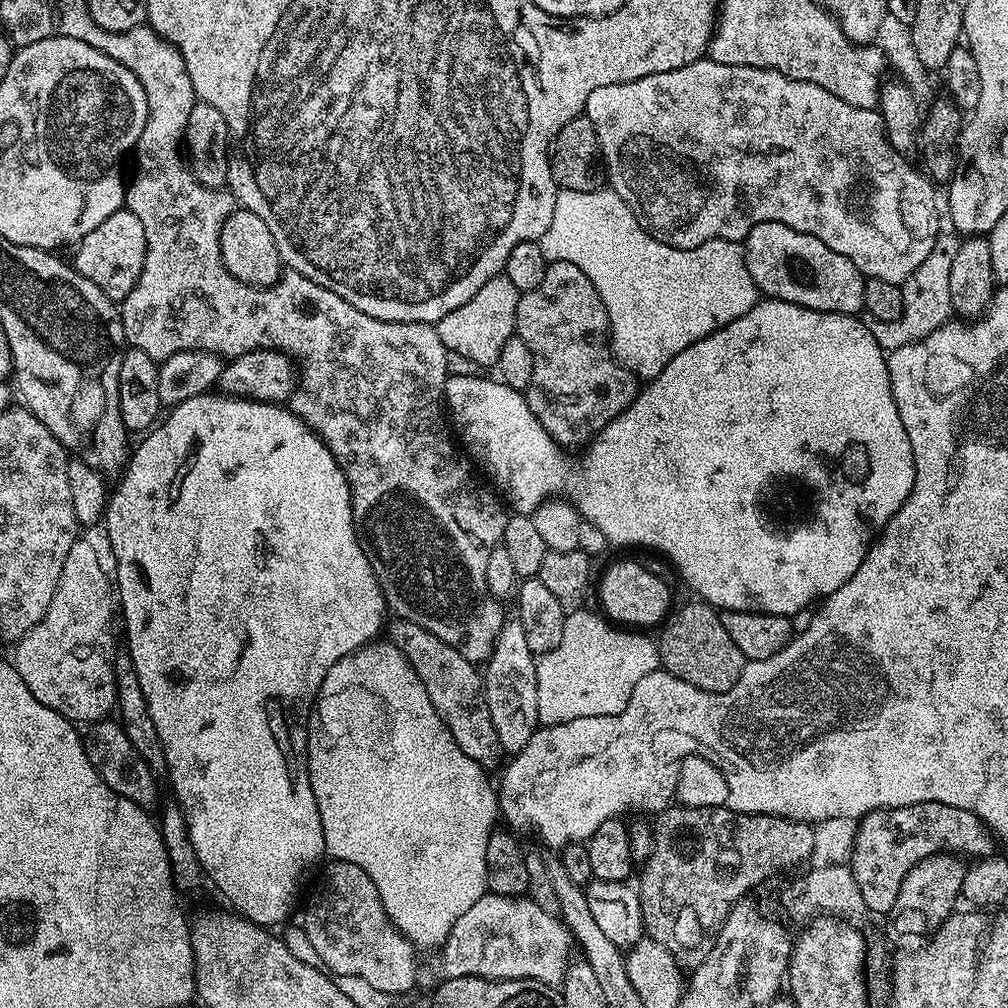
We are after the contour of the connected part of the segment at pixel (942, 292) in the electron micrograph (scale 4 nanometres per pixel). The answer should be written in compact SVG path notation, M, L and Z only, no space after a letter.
M942 232L937 236L930 254L926 256L918 270L906 280L902 286L905 297L905 308L896 320L882 321L867 311L861 311L858 319L875 336L881 349L892 351L910 342L920 341L930 333L947 323L953 317L952 303L950 302L950 275L954 254L957 253L959 237L952 232Z

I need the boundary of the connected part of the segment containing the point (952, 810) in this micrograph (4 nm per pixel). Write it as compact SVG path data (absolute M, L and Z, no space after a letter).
M922 802L901 808L880 808L857 823L850 867L865 909L869 913L888 914L892 911L902 880L914 866L918 866L918 862L927 856L944 853L983 858L991 853L991 844L994 844L991 833L982 820L969 811L946 803Z

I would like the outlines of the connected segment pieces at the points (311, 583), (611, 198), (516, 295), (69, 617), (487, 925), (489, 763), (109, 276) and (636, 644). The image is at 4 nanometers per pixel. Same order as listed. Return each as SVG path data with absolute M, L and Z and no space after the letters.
M203 394L196 397L186 398L181 404L174 405L170 411L143 437L140 445L131 449L128 462L119 473L116 488L111 489L108 504L104 508L102 528L108 531L108 544L112 547L112 556L116 559L116 572L114 568L114 584L118 589L118 608L124 611L124 632L128 635L126 651L134 662L134 670L138 674L138 682L142 682L142 694L146 694L146 706L150 706L150 718L154 718L154 730L158 730L158 738L162 742L164 751L164 763L166 765L166 777L172 783L172 792L175 803L179 804L184 811L188 837L194 846L194 854L198 858L200 867L207 879L229 900L231 907L247 920L255 924L276 926L280 924L296 908L296 899L300 896L300 879L304 871L311 864L316 864L320 859L325 859L324 835L322 834L322 818L318 814L318 802L314 802L314 790L310 786L308 777L308 718L312 714L312 706L316 703L316 695L320 692L322 682L326 674L330 674L330 666L338 662L346 654L357 652L365 644L375 641L376 636L381 635L385 627L384 612L386 605L384 595L380 589L378 578L370 566L370 558L362 550L360 540L356 537L356 527L352 517L352 491L348 485L348 479L334 454L325 446L320 436L307 428L301 420L292 412L291 407L283 403L267 404L261 400L245 400L242 396L229 396L227 394Z
M611 190L598 192L557 191L554 202L554 218L550 218L550 226L546 226L546 230L540 233L538 243L542 254L548 261L574 262L574 266L578 266L578 270L582 270L582 274L586 274L586 278L590 278L590 282L594 282L594 290L598 290L598 294L606 306L612 354L623 368L630 370L644 382L662 374L662 370L666 370L666 366L678 354L682 354L682 350L686 350L686 346L694 346L694 342L714 334L722 326L734 322L734 318L742 318L742 314L746 314L746 310L753 308L762 296L754 278L750 278L750 270L746 266L746 258L744 257L743 243L734 240L711 240L710 242L702 242L702 246L694 246L693 248L675 248L669 244L664 244L661 240L655 240L642 227L638 217L630 210L630 206L626 206L626 202L622 202L619 194Z
M503 274L490 278L470 302L462 302L458 310L450 310L446 318L437 320L434 327L438 338L442 338L442 346L454 354L462 354L462 358L470 358L478 366L495 366L498 354L502 354L502 346L506 346L506 338L516 331L516 311L521 293Z
M78 538L74 546L70 546L70 554L66 554L66 566L62 566L62 578L58 578L58 586L54 590L54 598L50 598L46 614L21 640L15 641L14 663L22 682L26 682L26 690L30 690L42 706L50 706L50 710L73 722L103 720L115 709L114 662L118 645L112 633L112 608L114 612L114 584L109 569L108 572L104 569L99 550L90 541Z
M486 894L478 898L478 902L474 902L474 906L470 906L470 910L462 914L462 918L458 918L458 922L454 922L454 930L450 930L439 955L441 954L440 960L444 963L443 975L448 978L477 976L487 980L537 980L556 986L563 981L573 959L572 948L574 952L572 933L559 915L542 910L542 906L524 896Z
M396 618L393 621L393 624L391 621L387 625L387 639L398 650L402 650L414 674L418 674L422 686L426 686L426 694L430 694L434 710L438 710L442 722L446 722L454 742L462 746L462 754L466 754L466 758L474 758L474 762L478 762L478 766L485 770L493 770L492 768L496 767L499 769L506 753L498 742L498 734L494 734L494 722L490 722L490 710L484 700L482 676L477 665L462 658L457 645L442 642L442 638L430 634L430 630L409 620Z
M121 210L110 214L106 222L101 222L86 238L82 238L79 244L75 245L76 260L74 267L82 274L82 278L90 278L94 286L98 286L113 302L122 302L130 290L134 290L134 282L138 282L138 274L142 274L142 262L146 258L146 233L142 231L142 222L134 218L134 214L127 210Z
M588 611L567 613L564 618L562 642L558 642L553 652L537 659L538 718L541 725L561 724L587 716L617 716L619 712L626 710L626 702L630 702L630 694L634 694L637 676L645 676L661 667L660 650L653 637L651 640L648 634L625 630L609 622L603 615L595 616Z

